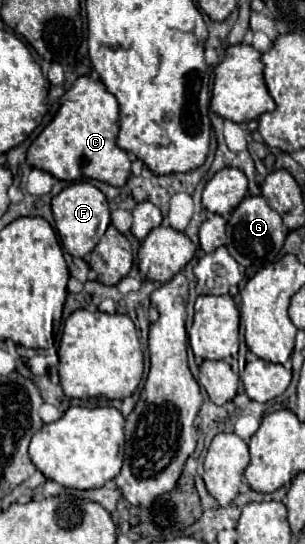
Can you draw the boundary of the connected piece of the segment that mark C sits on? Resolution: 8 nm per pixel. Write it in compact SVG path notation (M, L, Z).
M88 76L78 78L60 98L60 110L54 120L38 134L28 148L28 164L52 174L58 180L100 180L110 186L124 186L130 176L130 156L116 146L118 102L106 92L104 84Z

